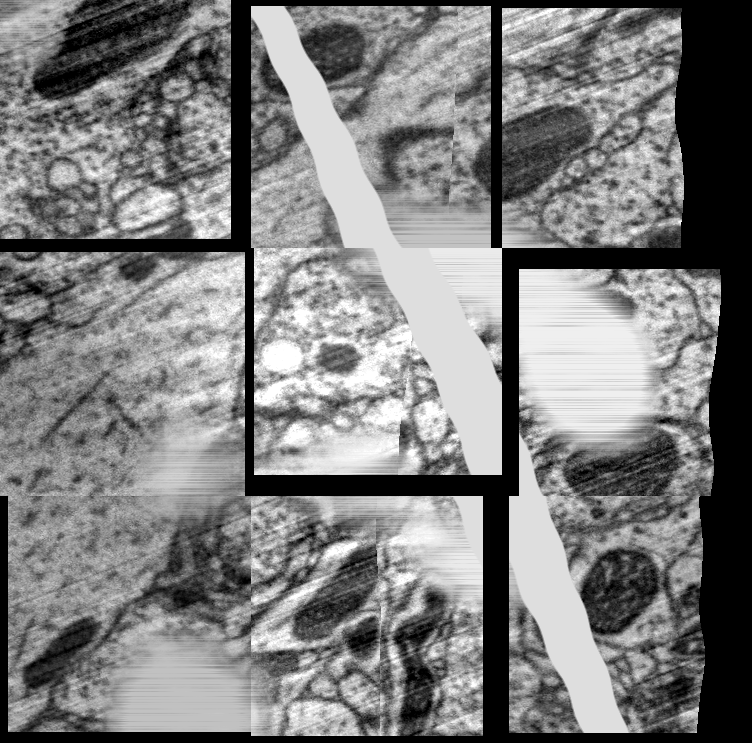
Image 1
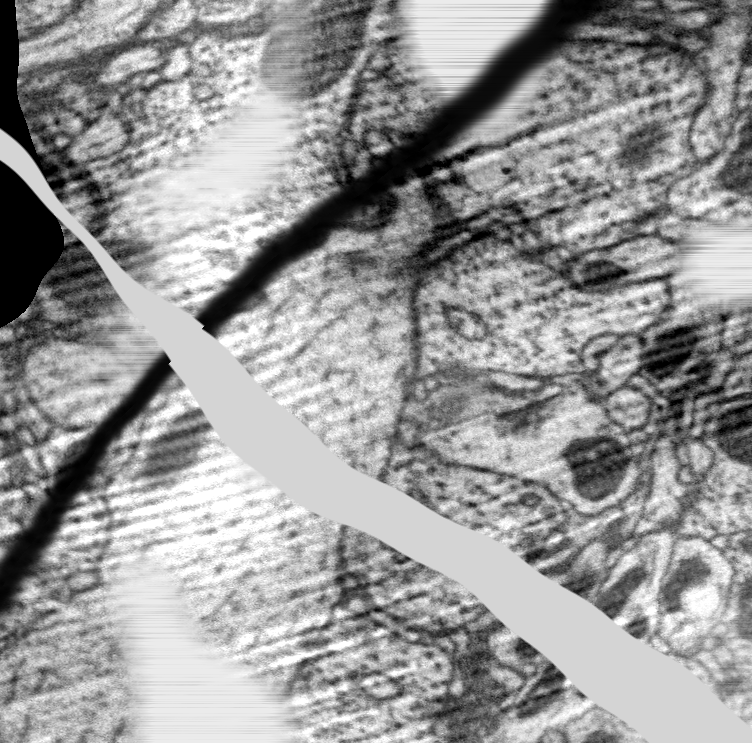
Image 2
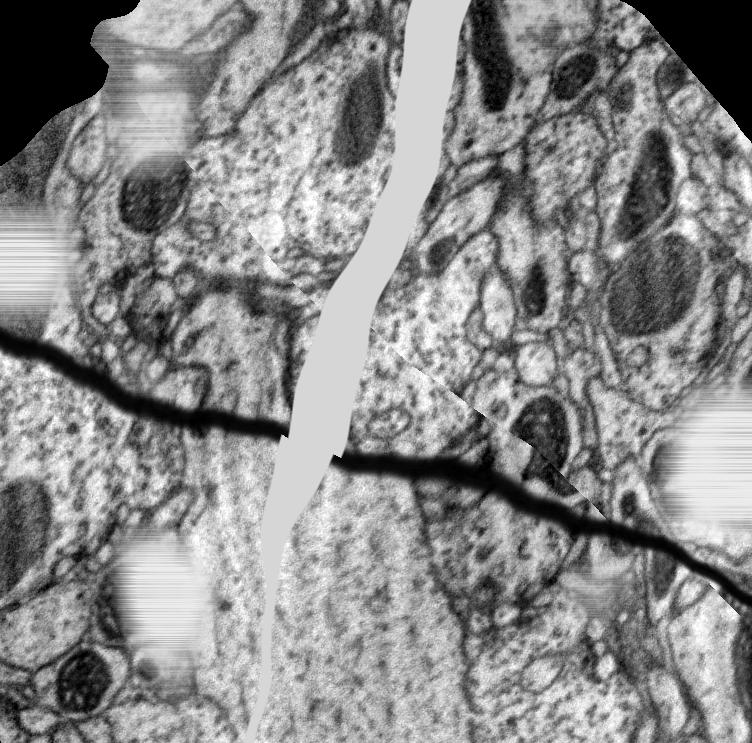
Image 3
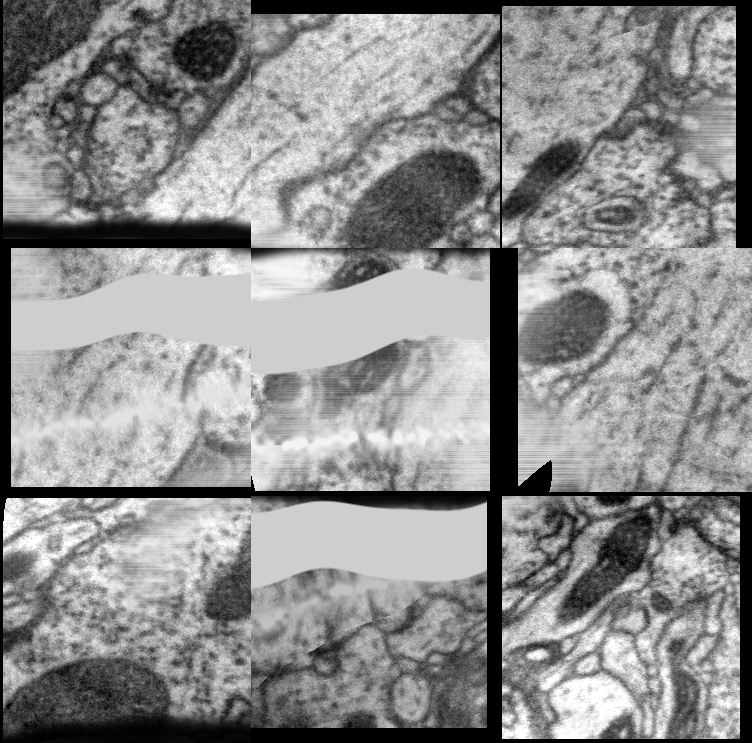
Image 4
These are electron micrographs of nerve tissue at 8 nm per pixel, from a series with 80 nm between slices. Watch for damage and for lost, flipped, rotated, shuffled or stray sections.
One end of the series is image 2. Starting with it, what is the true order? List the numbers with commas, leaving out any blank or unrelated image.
2, 3, 1, 4

